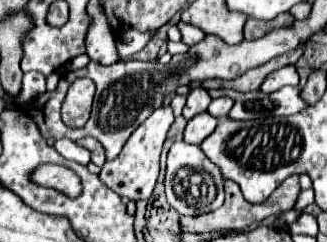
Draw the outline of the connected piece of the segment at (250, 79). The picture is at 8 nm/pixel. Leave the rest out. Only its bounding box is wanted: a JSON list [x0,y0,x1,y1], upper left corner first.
[236,45,304,91]

